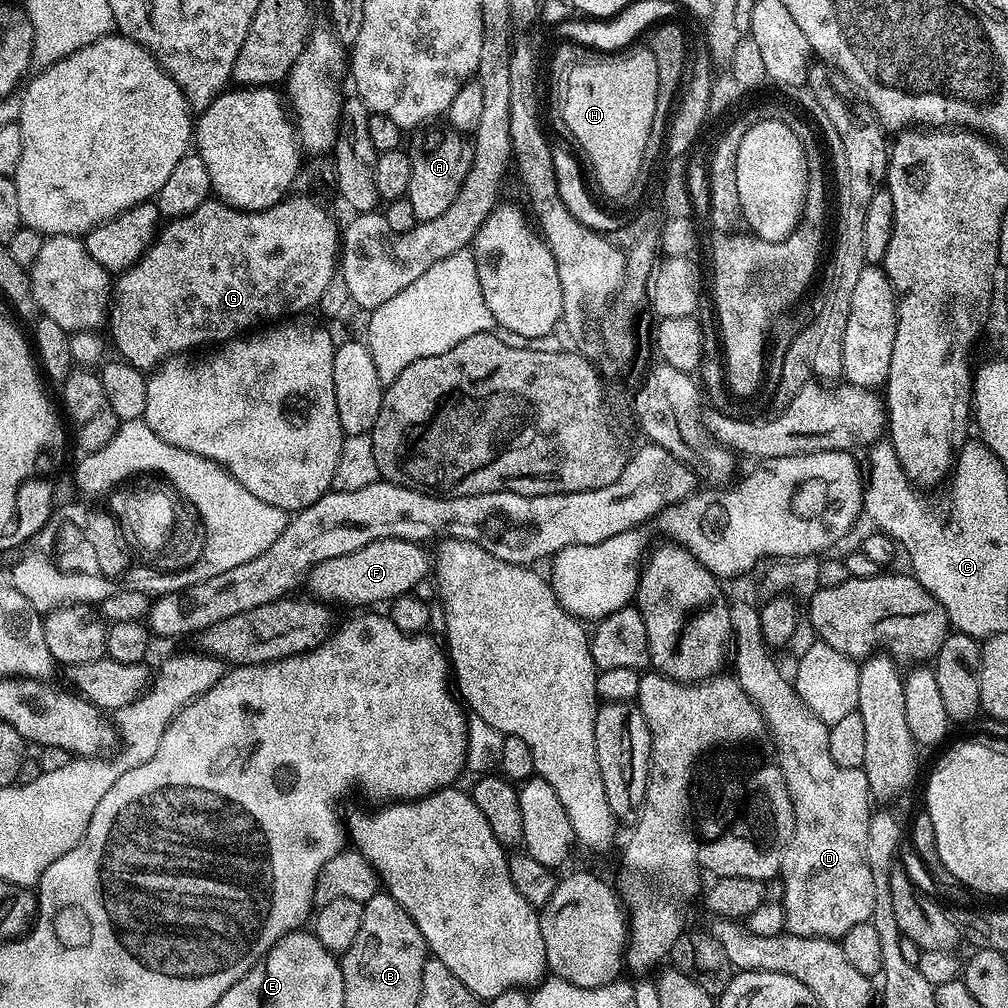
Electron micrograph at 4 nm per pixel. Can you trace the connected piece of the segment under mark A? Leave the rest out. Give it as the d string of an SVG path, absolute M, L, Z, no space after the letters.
M424 126L411 133L412 141L406 144L408 161L410 162L410 186L408 187L407 199L410 206L414 206L414 214L417 221L423 222L438 218L454 202L454 198L460 193L470 169L472 169L472 149L469 137L465 133L457 131L451 126L444 128L432 128L436 126Z

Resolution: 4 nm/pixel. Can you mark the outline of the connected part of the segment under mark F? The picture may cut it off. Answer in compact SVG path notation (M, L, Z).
M386 538L375 540L350 554L338 554L338 558L326 558L326 562L318 562L306 577L307 587L312 587L311 595L317 600L336 604L368 604L364 606L380 606L385 602L391 602L397 596L406 596L413 591L423 580L430 576L430 556L423 543L415 540L399 540L398 538Z

